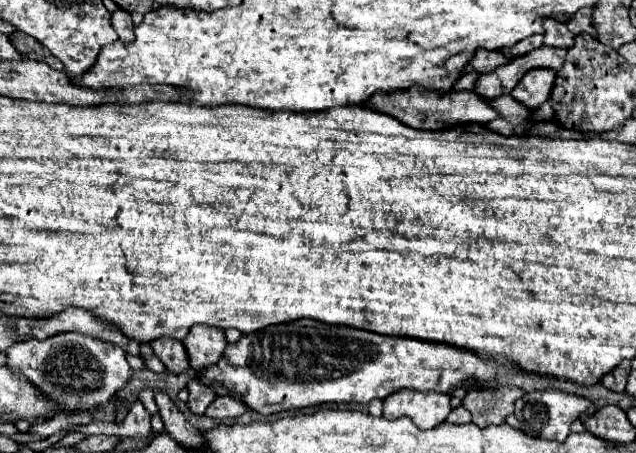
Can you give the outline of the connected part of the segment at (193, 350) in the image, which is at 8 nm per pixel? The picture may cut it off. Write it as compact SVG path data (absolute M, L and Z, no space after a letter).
M193 325L189 335L183 339L183 345L187 349L191 367L195 371L201 371L217 363L217 359L221 359L221 353L225 351L227 341L221 329Z

